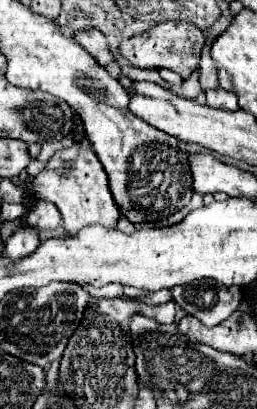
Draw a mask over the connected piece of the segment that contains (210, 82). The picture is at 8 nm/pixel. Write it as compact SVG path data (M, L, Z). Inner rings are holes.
M209 36L205 46L203 46L203 54L201 54L201 70L199 70L199 82L201 82L201 88L203 90L209 90L209 88L215 88L217 86L217 68L211 60L211 44L213 44L215 36Z

